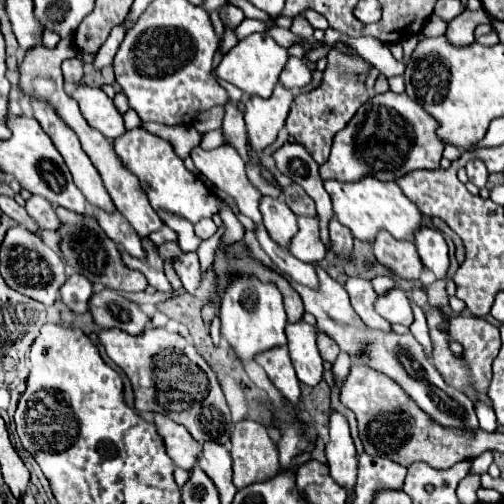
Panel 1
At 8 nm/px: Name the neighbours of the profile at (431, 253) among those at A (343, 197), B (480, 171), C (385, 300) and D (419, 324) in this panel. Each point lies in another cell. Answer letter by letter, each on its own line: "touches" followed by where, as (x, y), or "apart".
A: touches (418, 231)
B: apart
C: apart
D: apart

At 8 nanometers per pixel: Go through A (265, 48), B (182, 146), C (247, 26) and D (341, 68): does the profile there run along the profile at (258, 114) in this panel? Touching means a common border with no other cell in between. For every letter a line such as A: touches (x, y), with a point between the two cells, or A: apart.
A: touches (264, 97)
B: apart
C: apart
D: touches (289, 109)

